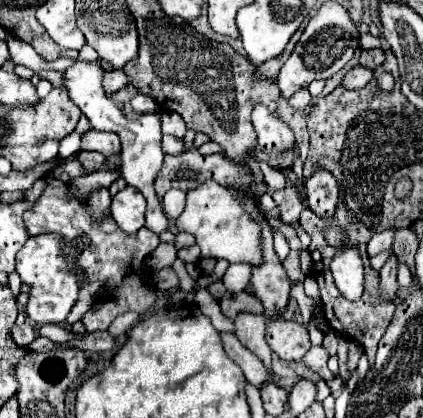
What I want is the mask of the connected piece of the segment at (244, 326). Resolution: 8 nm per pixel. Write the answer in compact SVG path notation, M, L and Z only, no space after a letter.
M240 313L236 317L236 329L234 335L238 337L238 341L250 349L262 363L264 367L268 367L270 375L272 375L272 359L270 359L270 347L264 339L264 317L262 315L252 315L252 313Z

